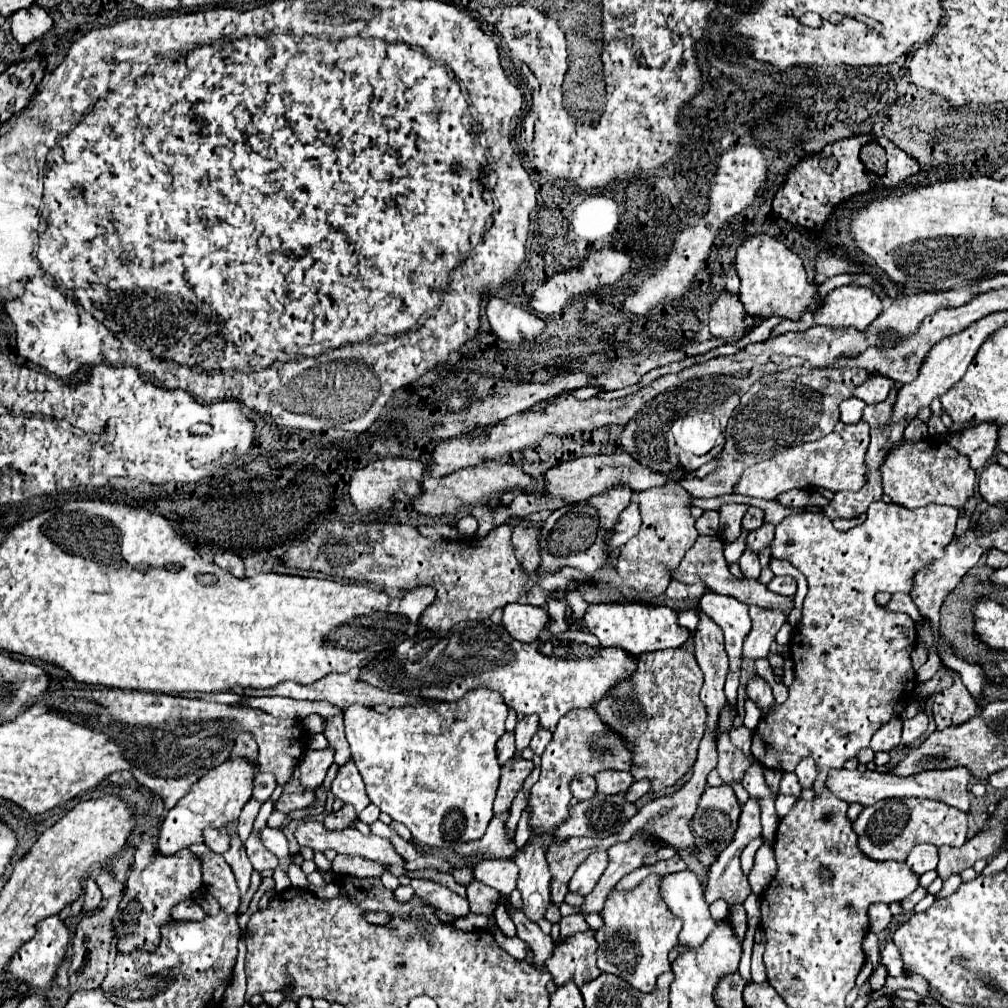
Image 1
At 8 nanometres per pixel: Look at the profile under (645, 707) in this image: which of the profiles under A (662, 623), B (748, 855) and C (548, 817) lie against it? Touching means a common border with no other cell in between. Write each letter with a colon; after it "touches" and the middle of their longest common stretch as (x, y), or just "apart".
A: touches (660, 649)
B: apart
C: touches (619, 733)

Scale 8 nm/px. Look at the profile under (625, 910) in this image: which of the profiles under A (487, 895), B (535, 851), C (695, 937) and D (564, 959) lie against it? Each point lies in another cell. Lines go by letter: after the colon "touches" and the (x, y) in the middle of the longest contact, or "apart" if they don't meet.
A: apart
B: apart
C: touches (670, 910)
D: touches (597, 952)

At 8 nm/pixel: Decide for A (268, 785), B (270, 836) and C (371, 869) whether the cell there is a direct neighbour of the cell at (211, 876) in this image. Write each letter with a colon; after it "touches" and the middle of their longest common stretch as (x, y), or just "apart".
A: apart
B: apart
C: apart

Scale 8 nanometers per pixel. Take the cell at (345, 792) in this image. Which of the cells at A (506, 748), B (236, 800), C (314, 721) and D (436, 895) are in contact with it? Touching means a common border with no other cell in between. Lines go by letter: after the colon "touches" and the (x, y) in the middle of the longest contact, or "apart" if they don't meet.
A: apart
B: apart
C: apart
D: apart

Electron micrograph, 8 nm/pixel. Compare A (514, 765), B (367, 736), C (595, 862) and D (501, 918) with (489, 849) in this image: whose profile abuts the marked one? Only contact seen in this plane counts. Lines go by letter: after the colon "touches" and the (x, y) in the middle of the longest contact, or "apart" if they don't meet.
A: touches (502, 813)
B: touches (476, 839)
C: apart
D: apart

